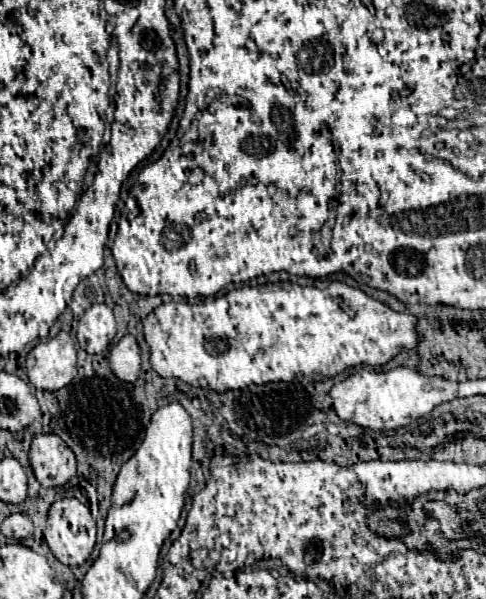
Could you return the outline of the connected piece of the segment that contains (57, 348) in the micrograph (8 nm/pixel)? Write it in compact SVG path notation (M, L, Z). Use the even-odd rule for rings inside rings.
M59 331L53 339L37 343L27 355L27 377L43 391L59 391L77 373L77 351L69 333Z

